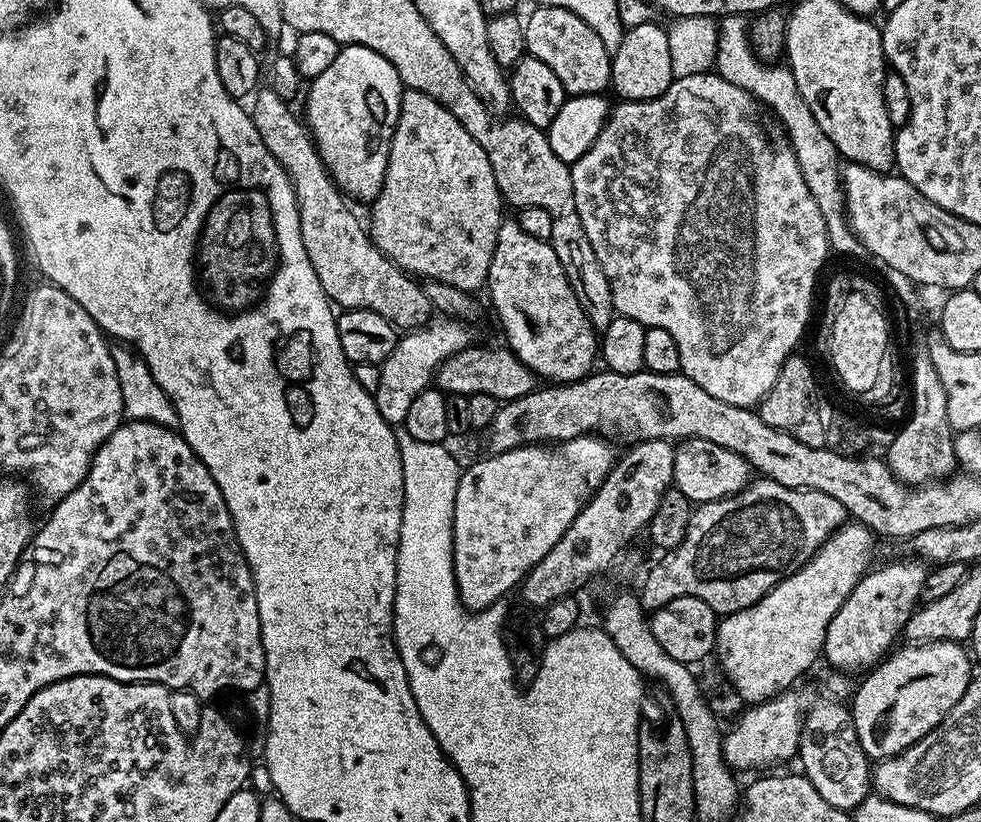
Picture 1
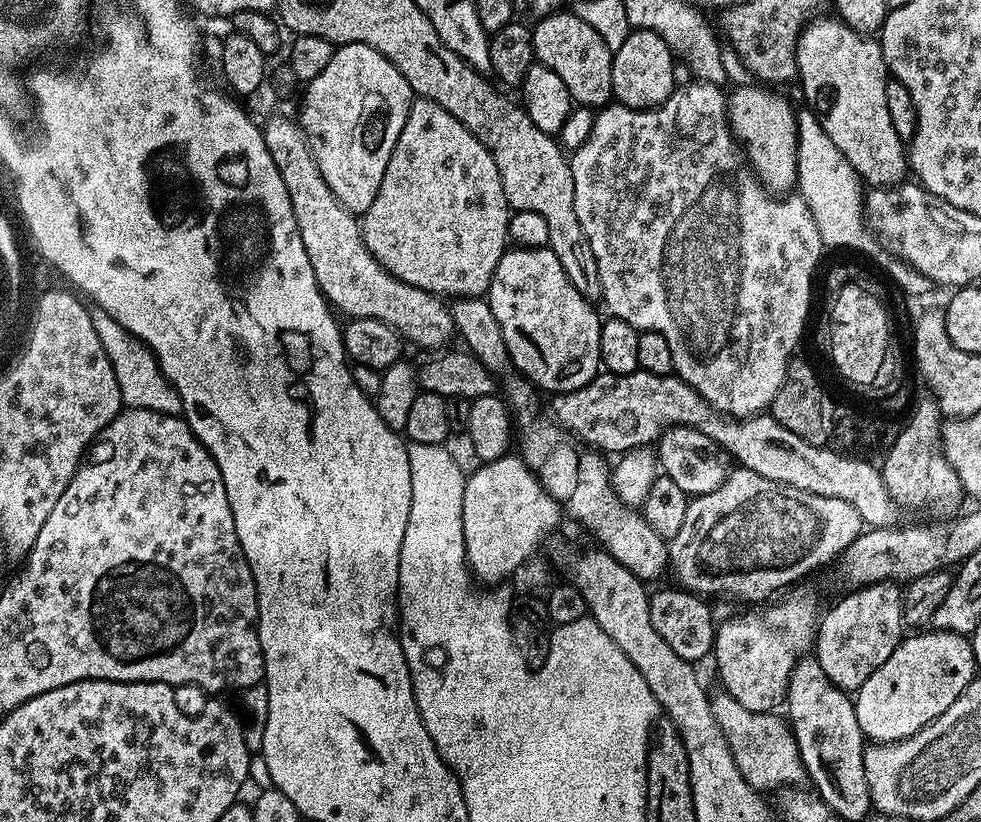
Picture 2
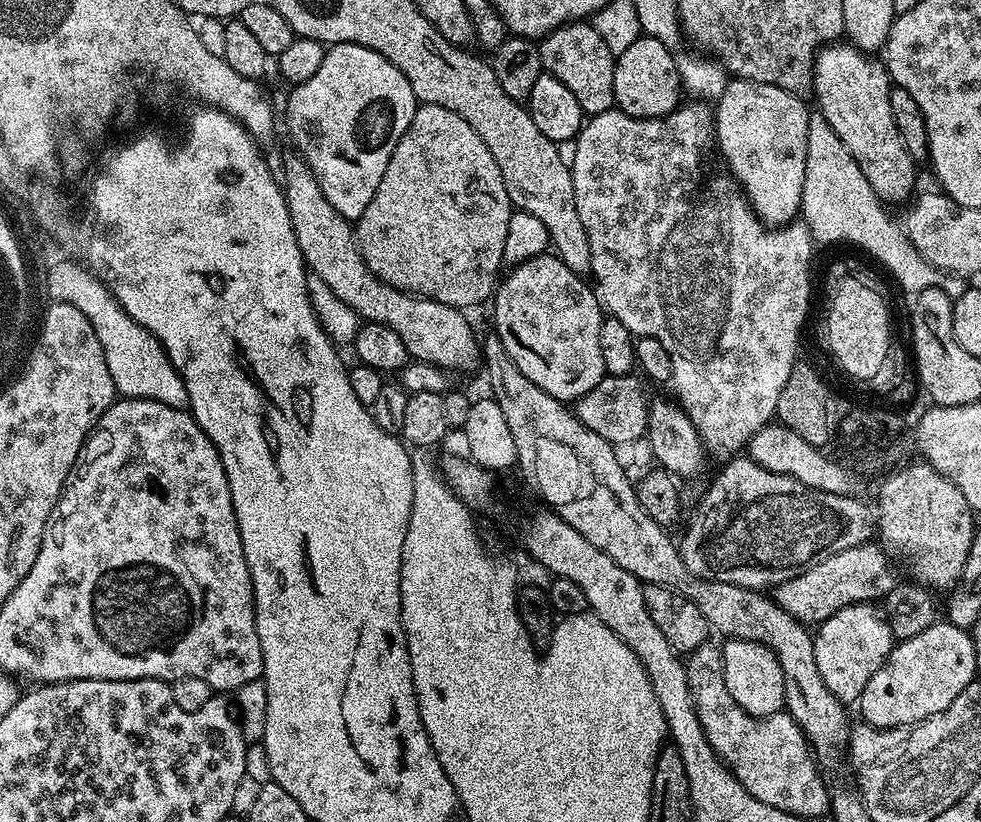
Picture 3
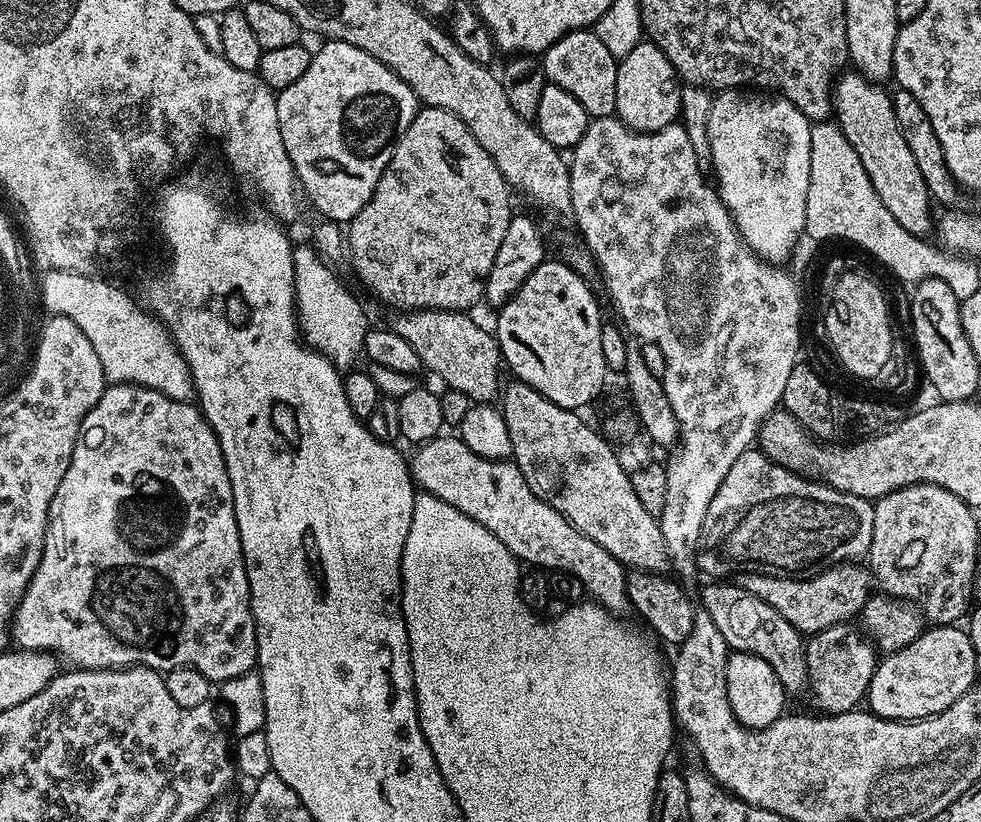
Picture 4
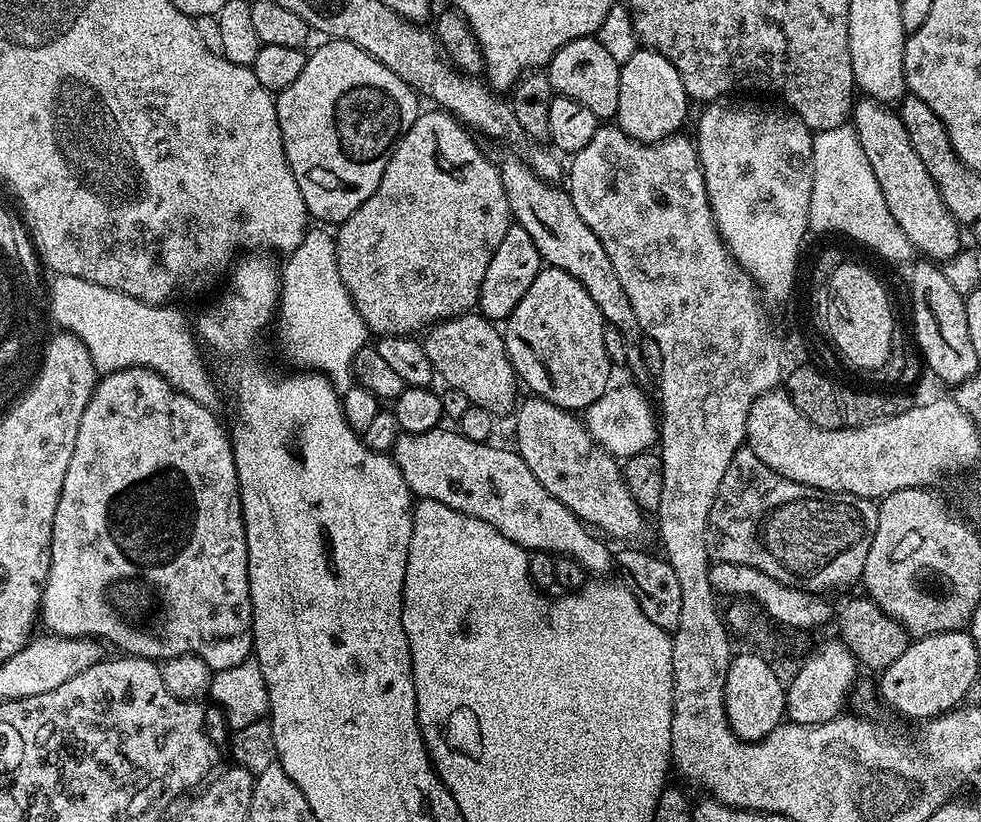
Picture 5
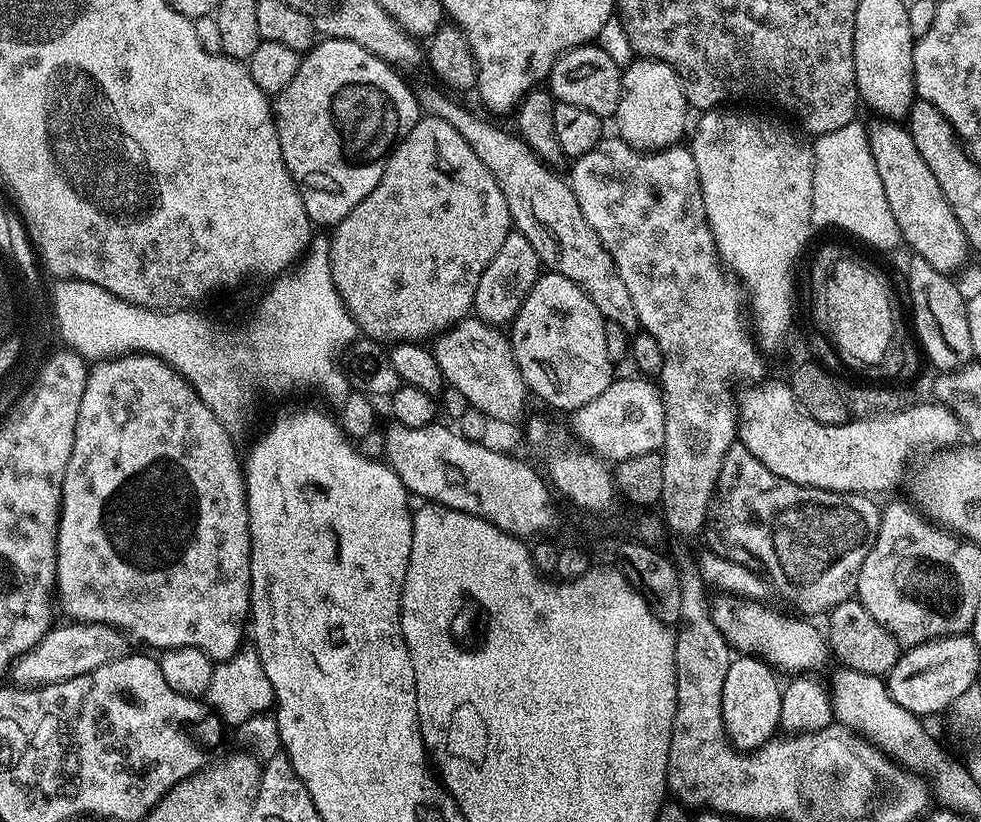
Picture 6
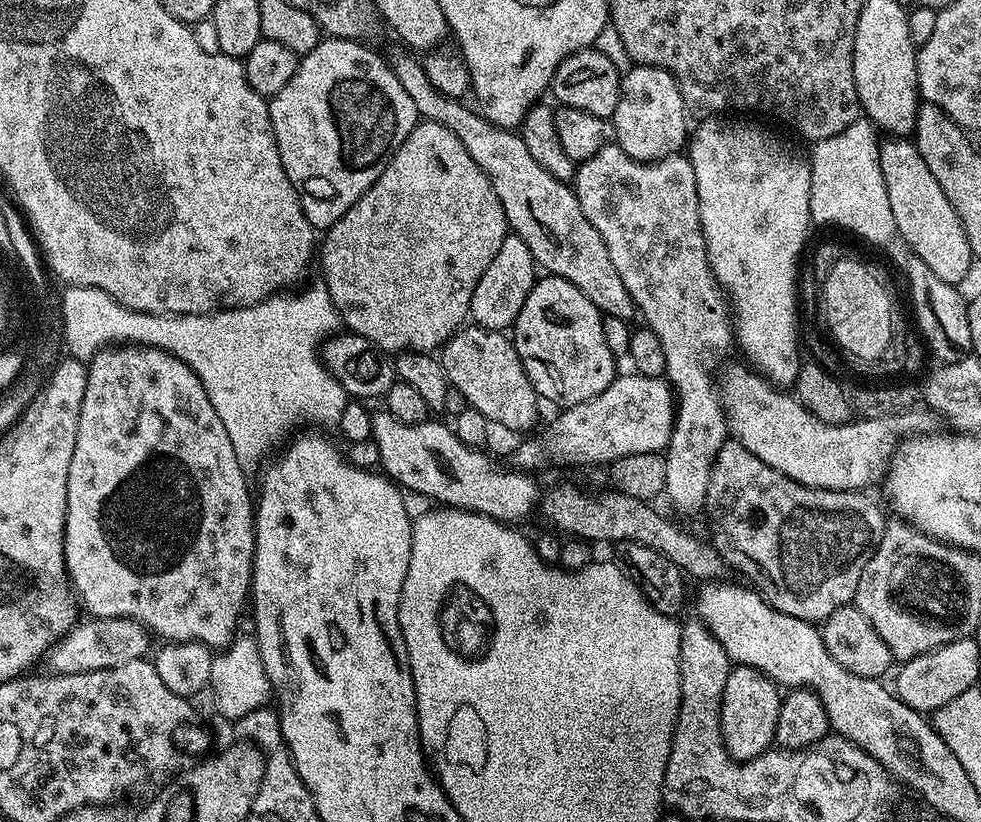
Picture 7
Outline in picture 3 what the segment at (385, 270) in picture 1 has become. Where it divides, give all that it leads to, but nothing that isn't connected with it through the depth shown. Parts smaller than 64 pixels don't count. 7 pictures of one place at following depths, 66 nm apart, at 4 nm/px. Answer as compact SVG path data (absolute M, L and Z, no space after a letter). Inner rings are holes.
M291 154L284 160L284 180L282 176L282 187L284 197L286 198L288 209L290 210L290 222L294 226L296 241L300 247L300 253L305 257L305 263L312 269L313 275L320 279L348 306L356 311L356 315L361 321L374 324L384 324L406 346L409 357L413 361L421 364L433 364L445 370L457 368L460 372L468 372L476 363L482 360L482 344L479 339L472 340L472 324L467 320L465 313L458 308L451 308L437 300L425 300L423 296L410 296L407 292L399 292L397 288L392 288L384 284L376 277L366 266L366 262L360 256L360 249L356 247L356 237L354 235L353 225L322 194L314 174L308 169L308 163L305 162L299 154Z

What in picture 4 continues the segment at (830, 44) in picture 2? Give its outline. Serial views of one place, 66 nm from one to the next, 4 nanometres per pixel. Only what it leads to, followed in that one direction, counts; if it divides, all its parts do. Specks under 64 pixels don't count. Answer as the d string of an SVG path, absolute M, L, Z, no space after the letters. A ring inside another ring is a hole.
M859 74L848 75L841 75L834 85L835 123L839 124L850 146L854 146L862 158L862 166L866 166L866 174L874 190L878 190L882 206L886 206L886 210L898 218L903 228L918 237L927 237L927 232L934 228L934 201L928 195L928 187L922 178L922 170L918 170L918 162L914 162L914 153L910 151L910 146L906 146L906 138L902 138L892 96L884 93L879 83L865 80Z

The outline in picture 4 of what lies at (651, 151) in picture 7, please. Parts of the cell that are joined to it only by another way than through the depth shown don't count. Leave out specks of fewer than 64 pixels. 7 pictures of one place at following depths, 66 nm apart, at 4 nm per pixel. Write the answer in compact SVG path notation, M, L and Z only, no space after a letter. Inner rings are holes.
M642 42L630 50L630 54L619 57L618 86L616 87L615 115L633 132L657 132L667 124L677 123L680 112L681 81L674 66L662 54L657 44Z

